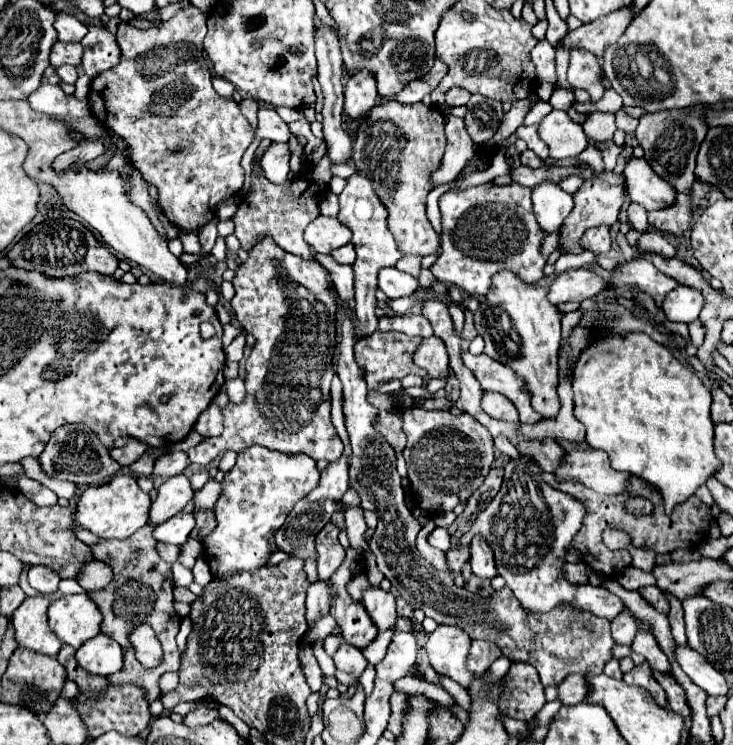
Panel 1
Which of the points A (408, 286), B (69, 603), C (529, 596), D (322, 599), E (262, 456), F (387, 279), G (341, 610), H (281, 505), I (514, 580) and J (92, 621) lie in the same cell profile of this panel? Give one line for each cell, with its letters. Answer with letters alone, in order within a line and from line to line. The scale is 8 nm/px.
A F
B J
C I
D
E H
G

